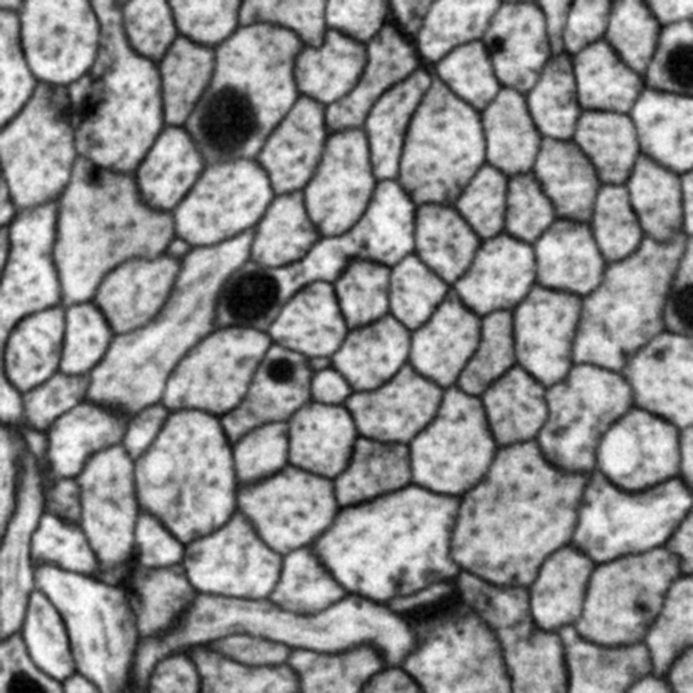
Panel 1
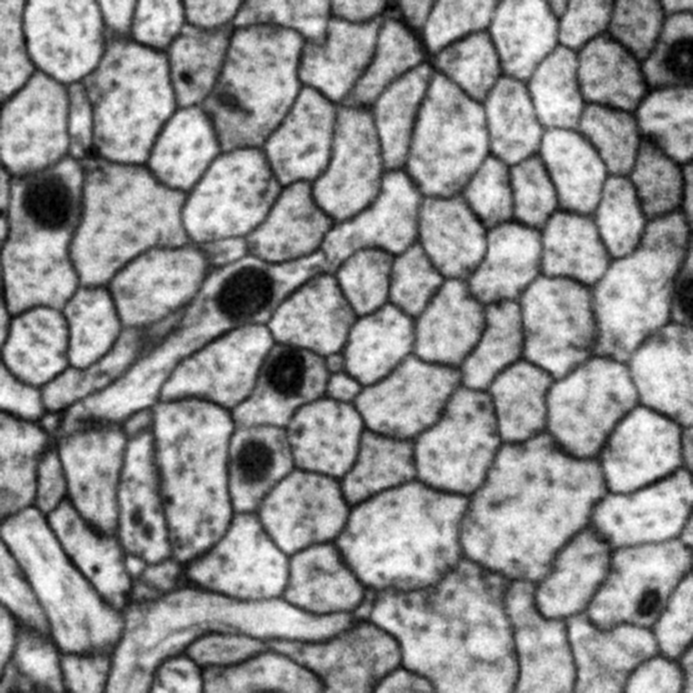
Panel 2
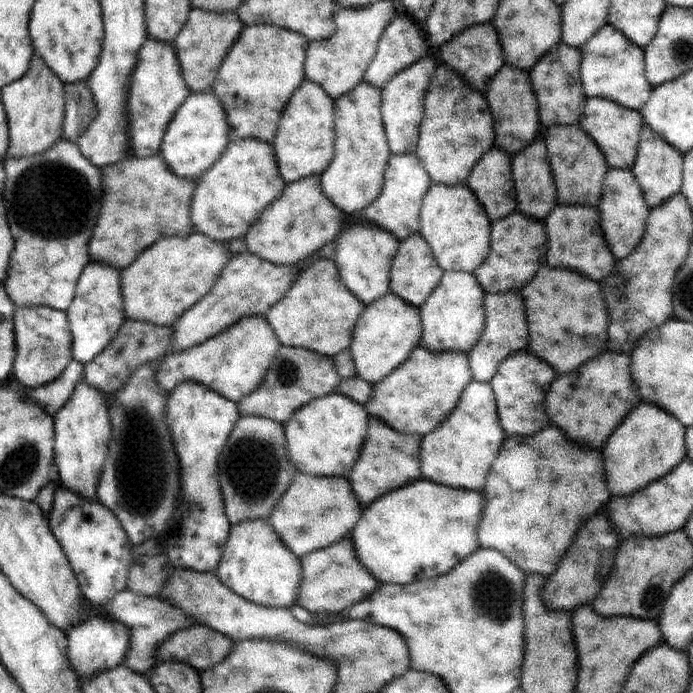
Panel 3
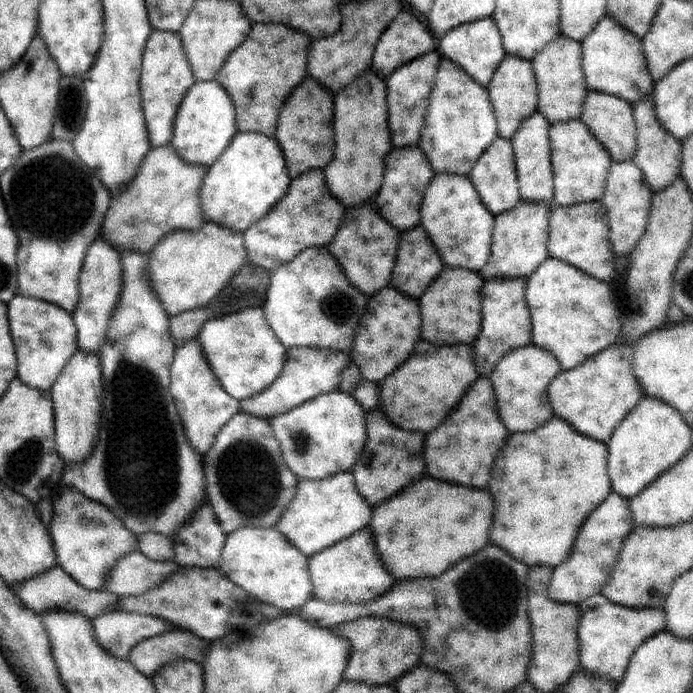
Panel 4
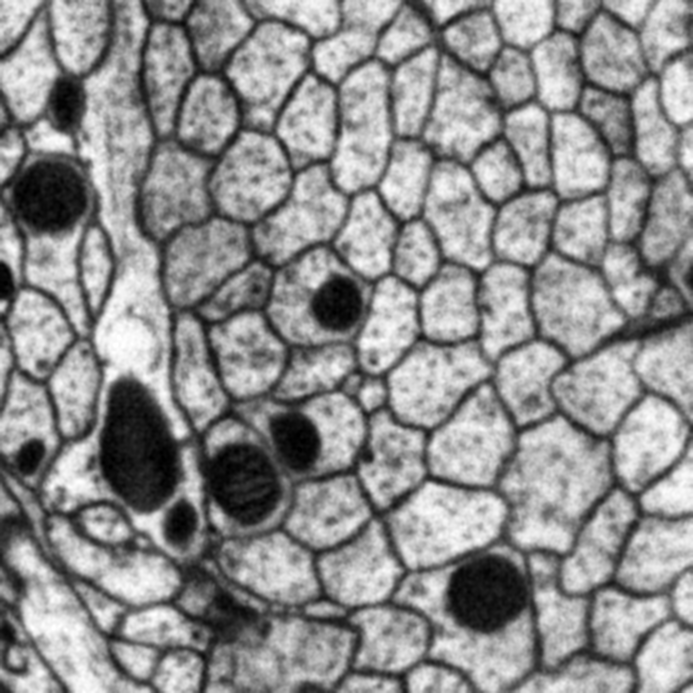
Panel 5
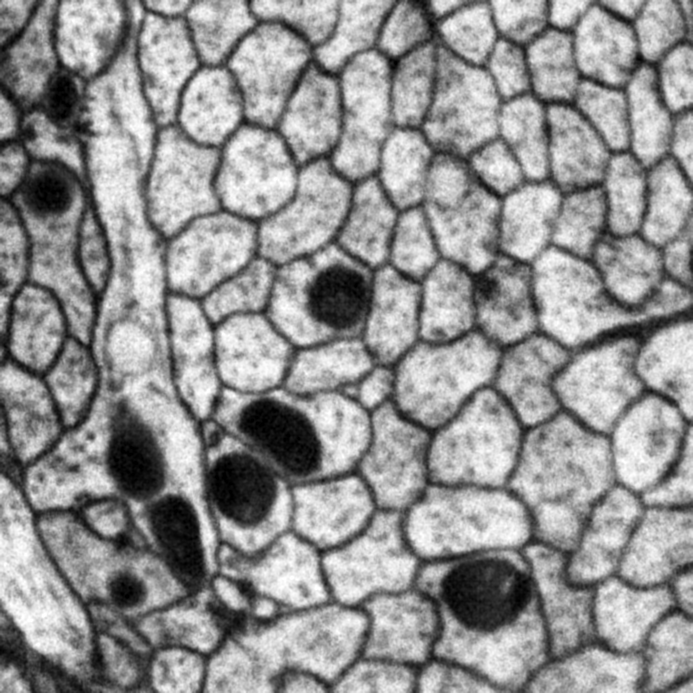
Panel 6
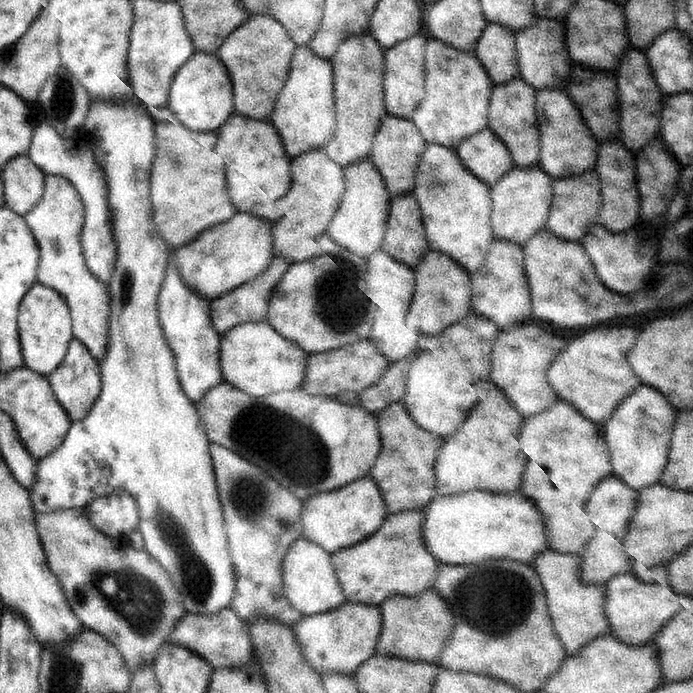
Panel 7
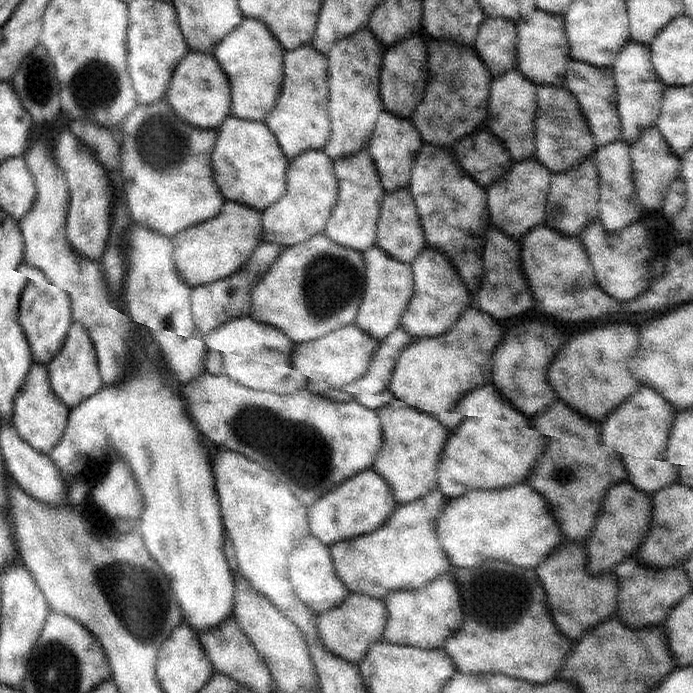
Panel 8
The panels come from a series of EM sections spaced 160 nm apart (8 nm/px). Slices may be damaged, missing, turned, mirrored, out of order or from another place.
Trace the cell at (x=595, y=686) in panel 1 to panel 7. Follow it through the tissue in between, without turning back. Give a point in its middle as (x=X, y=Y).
(x=637, y=612)

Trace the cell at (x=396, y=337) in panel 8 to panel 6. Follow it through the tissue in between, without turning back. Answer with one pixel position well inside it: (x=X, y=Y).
(x=376, y=388)

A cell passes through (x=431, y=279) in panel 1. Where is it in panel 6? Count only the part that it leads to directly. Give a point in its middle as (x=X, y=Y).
(x=414, y=253)

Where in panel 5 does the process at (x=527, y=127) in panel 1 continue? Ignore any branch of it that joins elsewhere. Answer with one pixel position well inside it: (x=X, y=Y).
(x=514, y=82)

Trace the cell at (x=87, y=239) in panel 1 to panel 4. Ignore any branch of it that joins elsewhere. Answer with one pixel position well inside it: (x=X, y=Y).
(x=166, y=196)

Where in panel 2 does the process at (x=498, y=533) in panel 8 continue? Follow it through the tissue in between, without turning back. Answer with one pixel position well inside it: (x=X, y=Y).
(x=407, y=538)

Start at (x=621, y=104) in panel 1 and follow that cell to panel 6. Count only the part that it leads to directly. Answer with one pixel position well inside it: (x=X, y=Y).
(x=607, y=52)

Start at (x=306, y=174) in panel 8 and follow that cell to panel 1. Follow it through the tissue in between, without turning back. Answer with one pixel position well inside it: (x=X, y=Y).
(x=286, y=235)

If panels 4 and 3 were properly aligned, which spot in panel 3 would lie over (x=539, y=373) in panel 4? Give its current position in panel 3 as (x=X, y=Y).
(x=539, y=373)

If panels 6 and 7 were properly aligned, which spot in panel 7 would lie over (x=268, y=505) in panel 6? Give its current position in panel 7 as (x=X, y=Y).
(x=275, y=511)

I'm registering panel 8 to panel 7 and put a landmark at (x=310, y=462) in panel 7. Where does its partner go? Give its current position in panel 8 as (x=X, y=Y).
(x=311, y=458)

